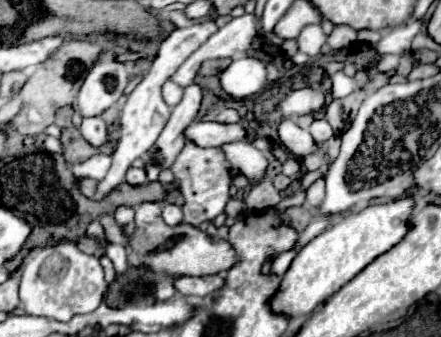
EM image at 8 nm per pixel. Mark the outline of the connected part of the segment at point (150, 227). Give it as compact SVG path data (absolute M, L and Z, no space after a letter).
M142 203L136 207L134 229L128 241L128 267L148 267L156 273L178 279L182 275L216 275L220 271L228 271L236 263L234 249L228 241L218 241L210 237L198 239L200 231L184 223L178 227L166 227L160 217L162 205L164 203Z

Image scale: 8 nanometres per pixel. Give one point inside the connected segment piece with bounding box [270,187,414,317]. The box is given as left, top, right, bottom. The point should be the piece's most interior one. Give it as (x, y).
(327, 263)

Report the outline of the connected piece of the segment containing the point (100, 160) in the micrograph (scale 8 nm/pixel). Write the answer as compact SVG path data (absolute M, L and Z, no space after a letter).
M94 155L90 157L88 161L84 163L78 163L78 165L72 165L72 171L78 179L84 179L84 177L92 177L96 181L104 179L108 169L110 169L110 163L112 163L112 155Z

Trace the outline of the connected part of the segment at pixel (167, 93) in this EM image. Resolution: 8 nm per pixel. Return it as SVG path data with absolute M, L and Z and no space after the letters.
M166 81L164 87L162 87L162 97L164 97L168 107L178 105L180 99L182 99L182 87L178 87L174 81Z

